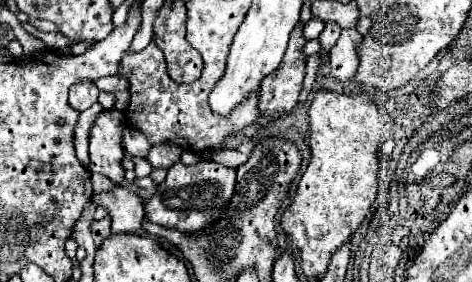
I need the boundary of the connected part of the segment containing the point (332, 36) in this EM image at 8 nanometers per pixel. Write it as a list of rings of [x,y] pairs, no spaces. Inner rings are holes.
[[[326,23],[326,29],[322,31],[322,35],[318,37],[320,39],[320,69],[318,69],[318,73],[316,73],[316,79],[322,79],[324,75],[322,75],[322,69],[328,65],[328,53],[330,53],[330,49],[334,47],[334,43],[338,41],[338,37],[340,37],[340,27],[336,25],[336,23]]]

